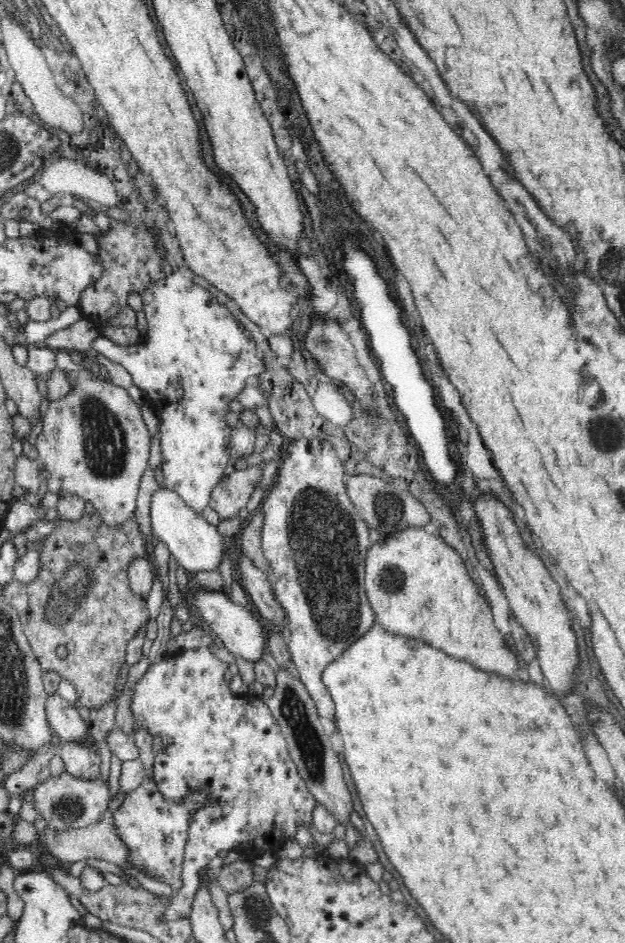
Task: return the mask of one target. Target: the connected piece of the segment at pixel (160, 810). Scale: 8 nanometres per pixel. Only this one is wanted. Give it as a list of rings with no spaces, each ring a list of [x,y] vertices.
[[[145,778],[136,790],[128,793],[124,802],[113,812],[115,826],[121,840],[128,846],[129,862],[151,878],[165,882],[174,891],[183,888],[183,863],[187,849],[188,830],[199,810],[212,800],[212,790],[202,788],[190,792],[182,800],[166,799],[157,788],[154,779]]]

